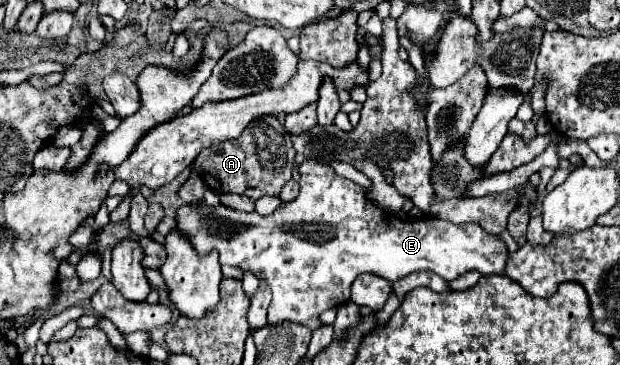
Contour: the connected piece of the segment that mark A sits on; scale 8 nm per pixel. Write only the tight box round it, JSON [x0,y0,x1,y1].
[193,116,295,200]

